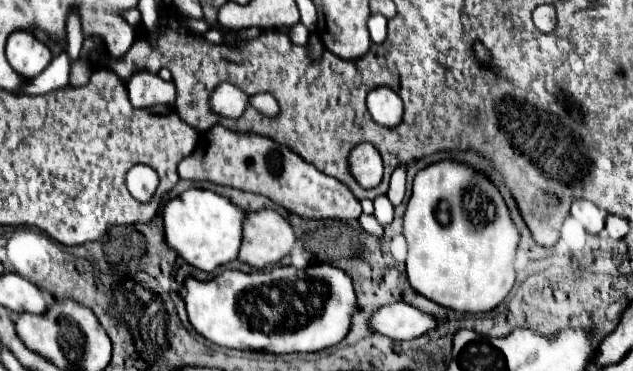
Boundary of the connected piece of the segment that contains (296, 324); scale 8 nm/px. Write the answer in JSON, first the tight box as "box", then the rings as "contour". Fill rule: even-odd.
{"box":[184,264,358,352],"contour":[[[310,264],[304,270],[274,266],[250,274],[224,270],[210,282],[188,278],[186,290],[184,302],[194,330],[218,346],[236,350],[320,352],[348,334],[350,316],[358,310],[350,276],[330,264]]]}

